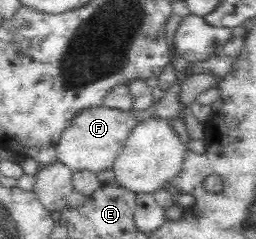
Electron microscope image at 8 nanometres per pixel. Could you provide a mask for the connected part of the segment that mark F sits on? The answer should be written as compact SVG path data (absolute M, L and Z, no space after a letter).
M184 70L177 77L176 85L164 92L163 96L148 109L120 111L116 108L106 107L102 103L96 107L82 108L80 111L77 111L69 121L68 127L64 128L59 137L56 153L57 159L62 161L68 168L72 168L73 172L86 170L96 174L113 168L114 160L118 157L124 145L126 145L128 135L132 133L134 127L144 123L144 121L148 121L148 119L154 119L154 117L158 119L171 117L181 119L181 111L184 107L177 101L177 93L181 81L187 75L187 70Z

